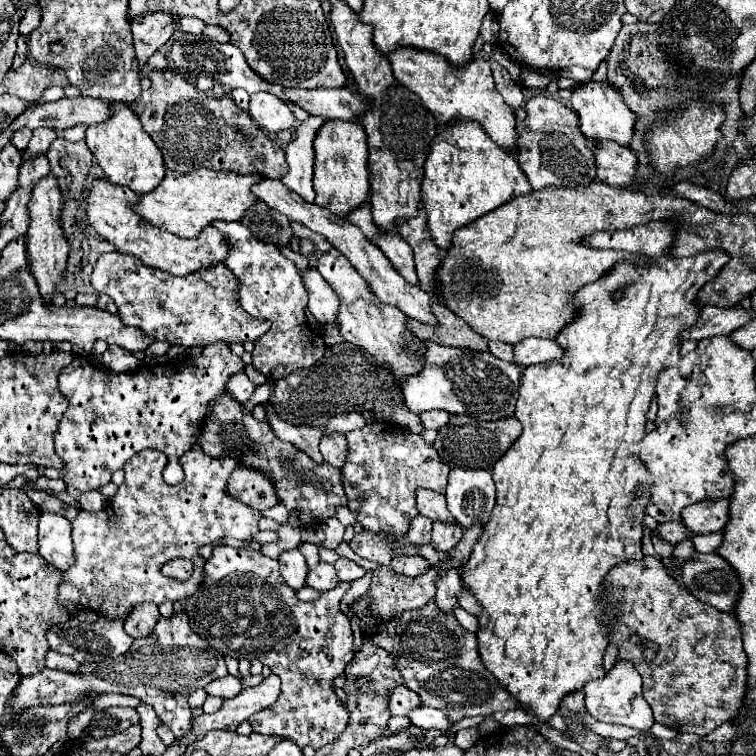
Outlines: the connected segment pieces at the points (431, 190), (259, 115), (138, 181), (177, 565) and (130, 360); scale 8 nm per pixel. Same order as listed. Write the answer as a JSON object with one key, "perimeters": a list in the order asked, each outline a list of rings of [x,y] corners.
{"perimeters":[[[[448,122],[432,140],[422,180],[422,204],[428,214],[428,230],[440,248],[448,248],[452,232],[490,210],[532,190],[512,150],[502,150],[478,122]]],[[[256,92],[250,96],[248,114],[260,128],[264,128],[266,132],[272,132],[272,134],[276,134],[280,130],[288,130],[296,122],[296,116],[286,106],[286,102],[282,102],[280,98],[272,96],[268,92]]],[[[110,102],[110,104],[112,104],[110,106],[112,116],[86,130],[86,144],[110,182],[128,186],[136,194],[150,192],[164,178],[164,160],[160,148],[144,132],[140,116],[136,116],[136,112],[132,112],[128,104],[122,102]]],[[[176,558],[166,562],[161,571],[165,576],[183,581],[191,576],[193,563],[188,559]]],[[[108,346],[108,350],[102,354],[102,362],[112,372],[134,372],[140,366],[140,360],[136,360],[132,352],[120,346]]]]}

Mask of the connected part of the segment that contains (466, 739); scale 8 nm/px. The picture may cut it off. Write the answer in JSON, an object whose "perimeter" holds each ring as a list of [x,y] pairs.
{"perimeter":[[[464,728],[464,730],[458,730],[458,732],[454,734],[454,742],[456,742],[458,748],[468,750],[468,748],[478,740],[478,736],[480,736],[478,728]]]}

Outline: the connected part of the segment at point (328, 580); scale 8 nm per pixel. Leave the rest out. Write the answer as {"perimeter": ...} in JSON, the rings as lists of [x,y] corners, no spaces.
{"perimeter":[[[320,562],[316,568],[312,568],[312,570],[308,572],[306,584],[312,586],[312,588],[316,588],[318,592],[328,592],[328,590],[336,588],[338,576],[336,576],[336,572],[334,572],[334,566]]]}

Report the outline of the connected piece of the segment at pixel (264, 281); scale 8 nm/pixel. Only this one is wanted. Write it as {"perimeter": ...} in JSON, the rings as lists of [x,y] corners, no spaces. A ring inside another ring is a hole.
{"perimeter":[[[216,220],[212,222],[212,228],[220,230],[226,236],[228,244],[228,256],[226,266],[238,276],[240,280],[240,304],[250,316],[266,318],[272,322],[270,332],[260,336],[254,342],[252,352],[252,364],[256,370],[260,370],[268,380],[278,380],[288,376],[294,370],[310,368],[324,356],[326,344],[316,342],[316,334],[310,330],[304,308],[308,302],[306,286],[294,266],[274,244],[264,244],[258,238],[250,234],[246,226],[240,222],[224,222]]]}

